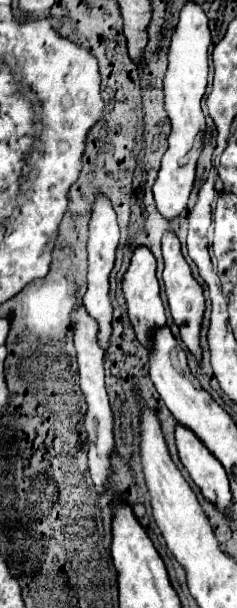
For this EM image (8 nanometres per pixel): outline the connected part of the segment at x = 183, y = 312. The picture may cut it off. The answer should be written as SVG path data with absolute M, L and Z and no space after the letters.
M166 232L162 238L162 254L164 254L164 286L166 286L166 298L170 304L170 314L174 318L174 322L180 328L180 338L182 342L188 346L188 350L192 354L196 354L196 358L200 360L200 342L198 342L198 334L200 334L200 324L202 324L202 314L204 314L204 296L202 296L202 286L194 280L192 270L186 262L186 258L182 256L180 250L180 240L174 232Z

